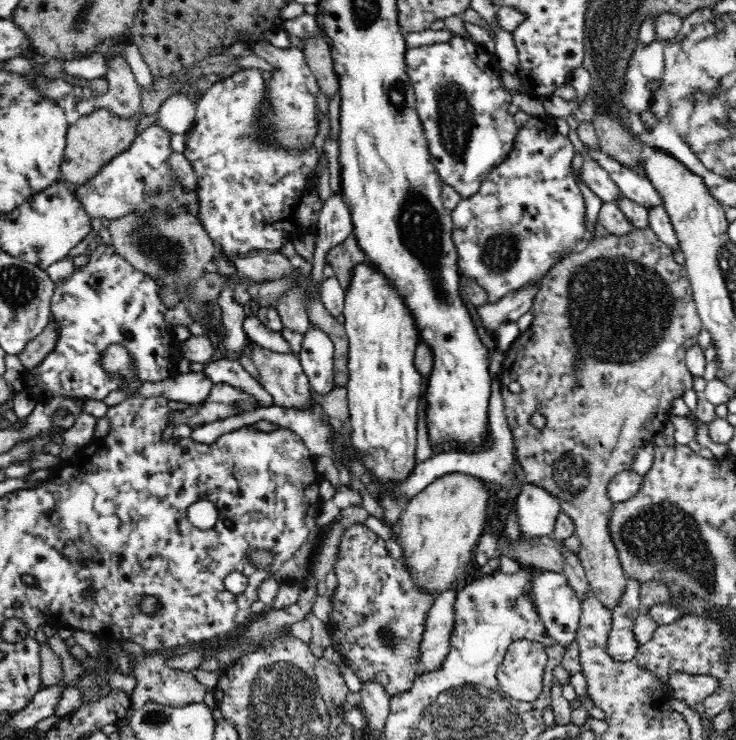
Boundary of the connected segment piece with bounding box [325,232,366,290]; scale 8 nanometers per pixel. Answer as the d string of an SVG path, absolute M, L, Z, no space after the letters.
M353 232L344 242L331 248L325 258L325 262L332 266L334 275L344 290L350 284L354 267L364 261L366 255L358 245Z

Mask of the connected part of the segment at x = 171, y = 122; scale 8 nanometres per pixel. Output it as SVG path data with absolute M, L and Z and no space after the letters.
M172 95L157 111L155 124L171 134L185 134L191 127L200 95Z

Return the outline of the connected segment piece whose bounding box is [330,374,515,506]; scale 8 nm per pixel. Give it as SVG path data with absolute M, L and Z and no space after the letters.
M498 374L491 381L491 395L489 396L488 405L488 420L490 424L490 433L493 435L493 446L484 451L478 451L477 453L464 453L462 451L442 451L438 454L433 454L428 460L423 462L418 462L414 465L412 472L405 476L403 481L376 481L372 477L372 473L366 469L360 453L356 453L353 446L349 446L350 452L346 451L346 447L342 445L342 436L338 431L338 423L334 422L330 418L330 423L333 423L334 434L331 444L333 444L333 452L335 456L339 458L339 462L343 464L351 474L353 474L362 484L364 484L366 490L374 497L374 499L394 499L394 501L400 501L400 503L406 504L416 496L421 490L424 490L429 484L432 484L434 480L444 476L445 474L450 474L451 472L462 472L470 475L474 475L484 479L487 482L497 483L502 490L510 491L514 484L515 474L512 470L514 465L513 455L514 455L514 445L512 433L510 432L510 426L508 426L508 421L504 416L504 405L501 395L501 388L499 387L499 377Z

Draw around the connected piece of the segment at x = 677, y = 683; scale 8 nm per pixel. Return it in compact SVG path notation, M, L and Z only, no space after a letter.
M672 672L668 678L671 698L684 700L686 704L696 710L696 706L710 696L719 687L718 679L707 674L686 674L686 672Z

